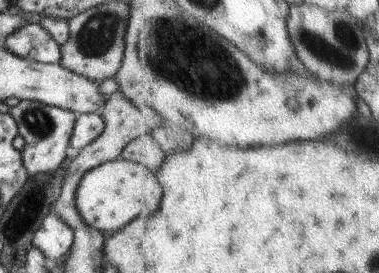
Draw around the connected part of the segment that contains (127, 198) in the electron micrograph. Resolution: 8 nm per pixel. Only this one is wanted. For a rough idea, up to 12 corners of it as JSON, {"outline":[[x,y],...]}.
{"outline":[[119,157],[84,174],[82,219],[107,237],[160,211],[150,165]]}

